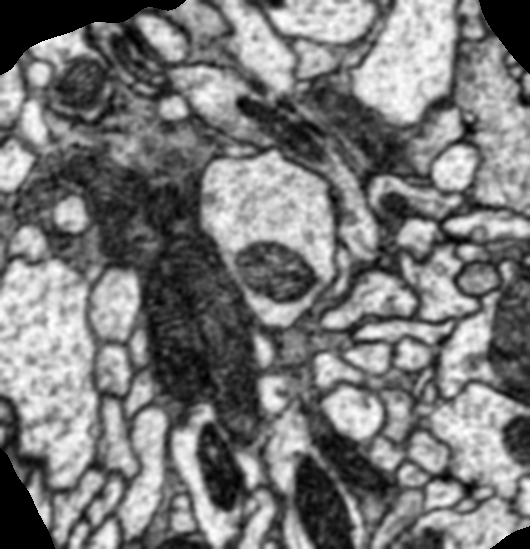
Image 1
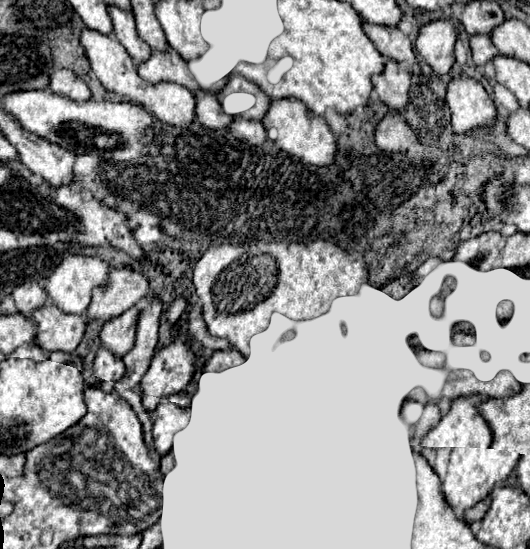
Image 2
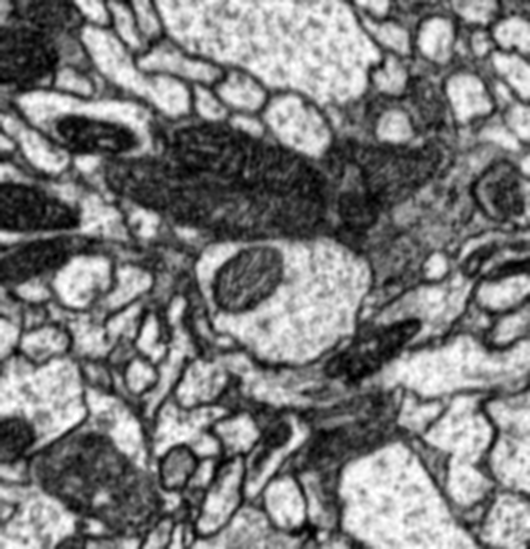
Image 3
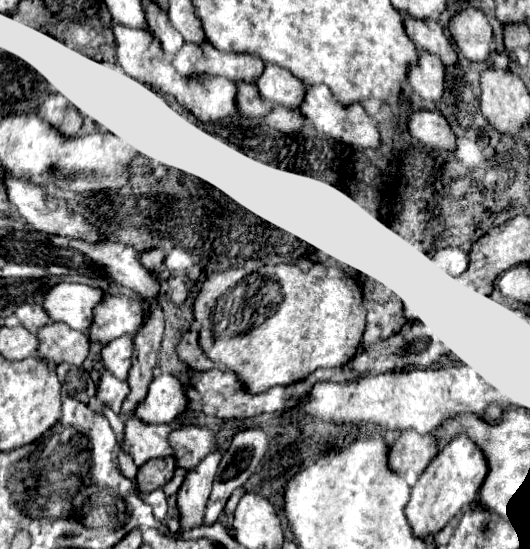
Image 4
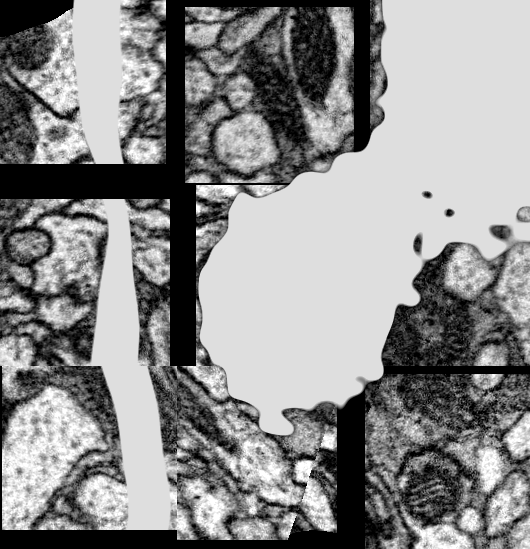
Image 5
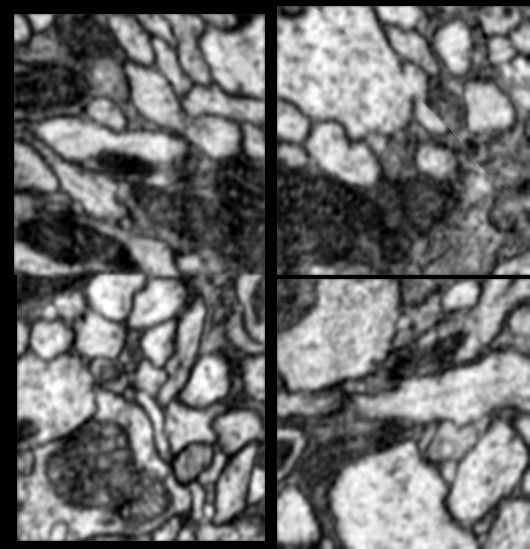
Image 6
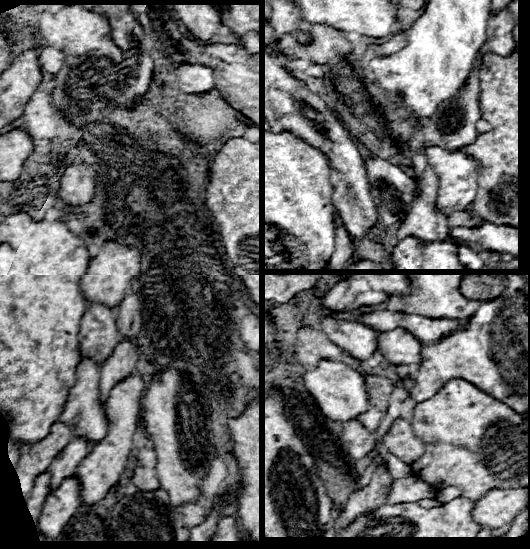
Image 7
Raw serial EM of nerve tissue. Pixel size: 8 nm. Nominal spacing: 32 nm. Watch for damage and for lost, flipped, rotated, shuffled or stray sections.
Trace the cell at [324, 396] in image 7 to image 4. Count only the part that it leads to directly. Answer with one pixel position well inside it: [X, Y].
[69, 304]

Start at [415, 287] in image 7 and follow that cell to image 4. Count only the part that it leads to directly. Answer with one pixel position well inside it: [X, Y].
[143, 440]

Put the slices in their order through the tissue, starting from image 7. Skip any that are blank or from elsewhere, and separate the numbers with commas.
7, 5, 1, 3, 2, 6, 4

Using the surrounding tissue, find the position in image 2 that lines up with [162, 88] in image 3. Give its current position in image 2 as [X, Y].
[161, 91]

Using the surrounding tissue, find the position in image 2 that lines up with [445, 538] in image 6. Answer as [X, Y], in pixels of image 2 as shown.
[438, 527]

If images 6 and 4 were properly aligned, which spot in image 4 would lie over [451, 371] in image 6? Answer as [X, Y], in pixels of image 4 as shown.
[416, 375]

